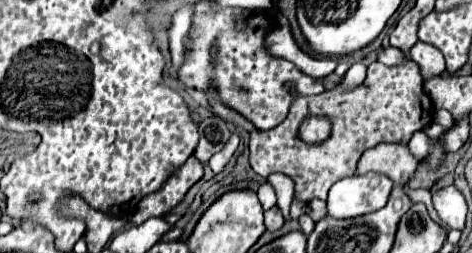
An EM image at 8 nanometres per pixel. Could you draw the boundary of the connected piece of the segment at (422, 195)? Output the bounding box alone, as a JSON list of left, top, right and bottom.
[403,185,449,231]

